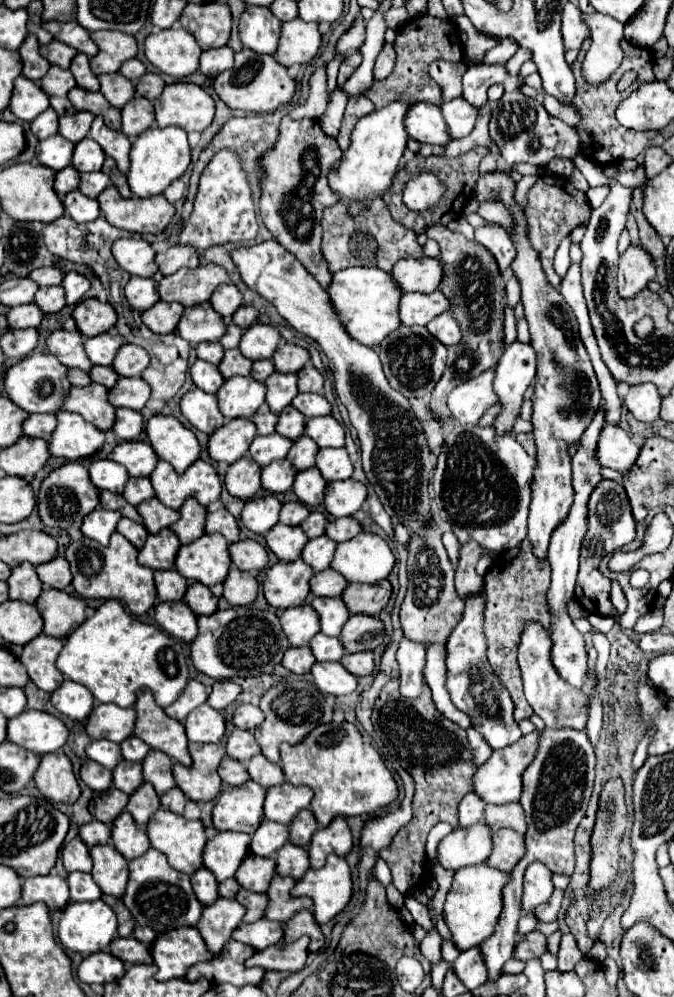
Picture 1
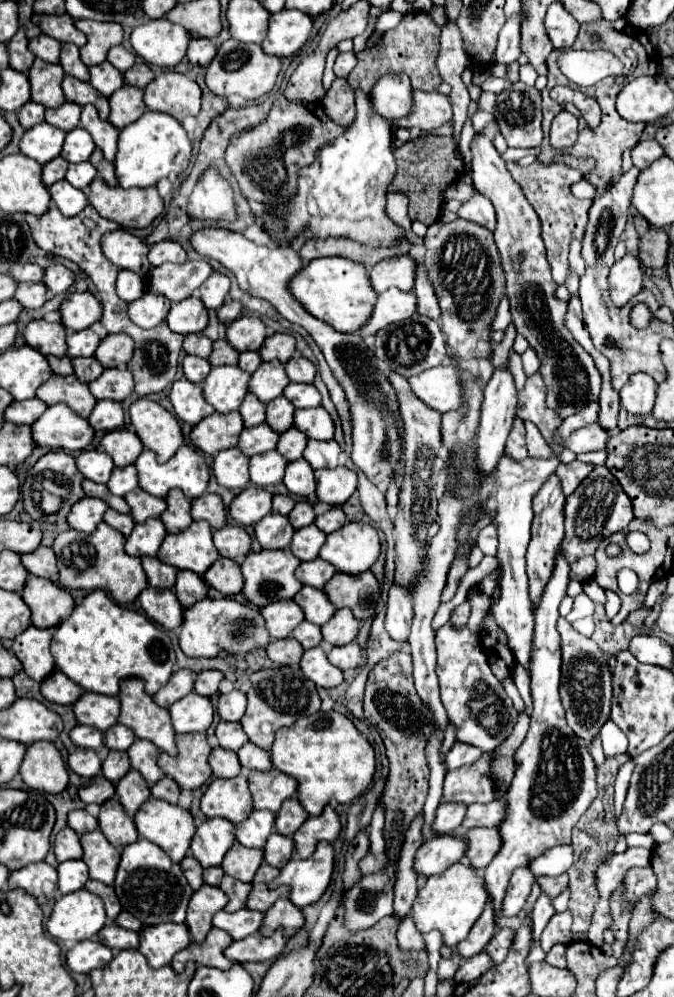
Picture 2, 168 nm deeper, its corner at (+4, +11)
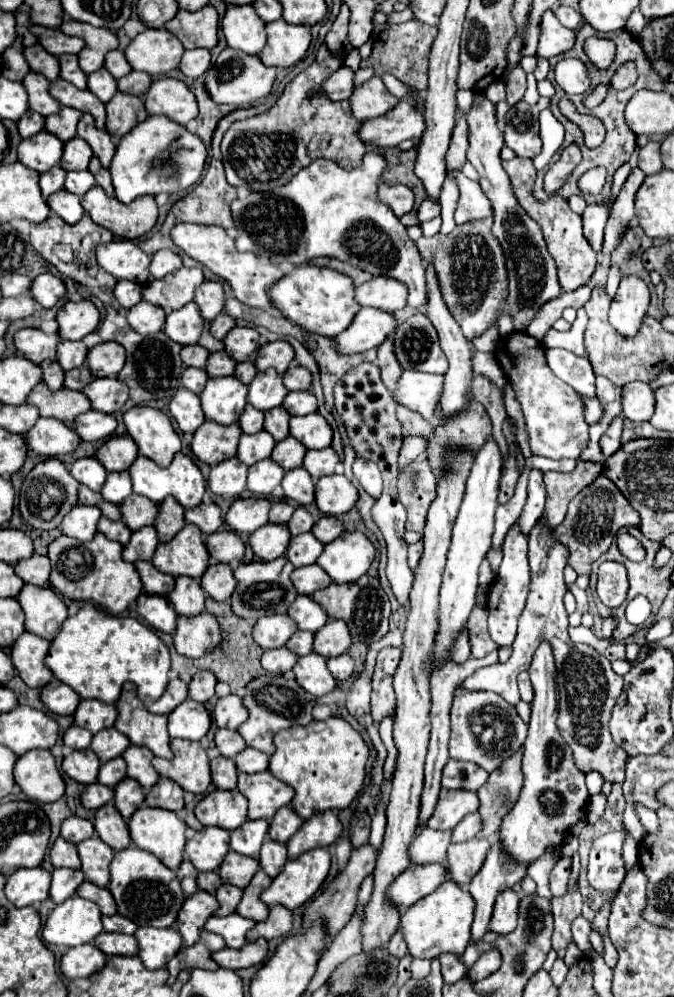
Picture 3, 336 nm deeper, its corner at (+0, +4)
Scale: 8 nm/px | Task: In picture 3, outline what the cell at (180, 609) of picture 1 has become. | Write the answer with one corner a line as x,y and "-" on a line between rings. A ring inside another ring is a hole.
140,594
138,596
138,614
146,618
146,622
160,630
172,634
176,628
178,614
174,612
172,604
164,596
150,596
150,594

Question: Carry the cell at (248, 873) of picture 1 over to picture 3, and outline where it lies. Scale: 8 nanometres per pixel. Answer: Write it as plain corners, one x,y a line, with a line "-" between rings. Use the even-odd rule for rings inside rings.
230,850
226,854
226,862
222,862
222,866
220,866
220,876
228,884
246,888
246,884
250,884
252,876
258,868
260,868
258,858
248,858
248,856
242,856
242,854
236,854
234,850

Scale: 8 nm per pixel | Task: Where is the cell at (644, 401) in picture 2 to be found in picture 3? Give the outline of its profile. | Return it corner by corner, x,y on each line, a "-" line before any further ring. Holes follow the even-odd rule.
630,382
622,390
622,416
632,422
650,420
654,414
654,390
646,382

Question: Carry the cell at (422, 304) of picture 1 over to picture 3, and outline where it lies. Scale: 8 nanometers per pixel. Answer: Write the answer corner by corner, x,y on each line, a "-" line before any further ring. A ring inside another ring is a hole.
362,308
350,328
334,338
336,346
344,354
364,352
370,348
378,348
386,336
390,336
398,326
398,320
390,312
382,312
378,308

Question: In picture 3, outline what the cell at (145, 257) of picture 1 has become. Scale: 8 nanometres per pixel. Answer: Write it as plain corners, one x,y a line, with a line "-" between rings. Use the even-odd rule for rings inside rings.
112,240
108,244
100,244
96,248
98,264
116,276
118,280
134,280
144,284
148,280
150,258
136,244
128,240

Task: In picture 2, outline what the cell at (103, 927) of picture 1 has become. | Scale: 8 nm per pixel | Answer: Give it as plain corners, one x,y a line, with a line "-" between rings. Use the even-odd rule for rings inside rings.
78,889
56,899
46,929
54,939
84,941
94,939
104,925
106,913
102,901
98,901
90,891

